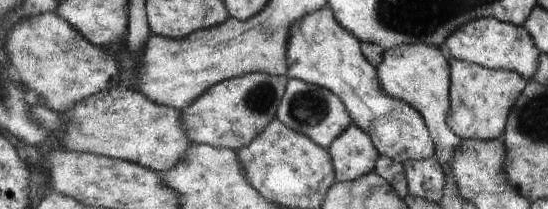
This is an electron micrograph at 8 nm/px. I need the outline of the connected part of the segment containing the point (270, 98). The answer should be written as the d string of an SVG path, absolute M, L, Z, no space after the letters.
M258 72L223 80L213 85L191 105L181 109L183 131L194 143L234 149L237 152L239 148L255 140L276 119L288 83L288 75L279 77Z

